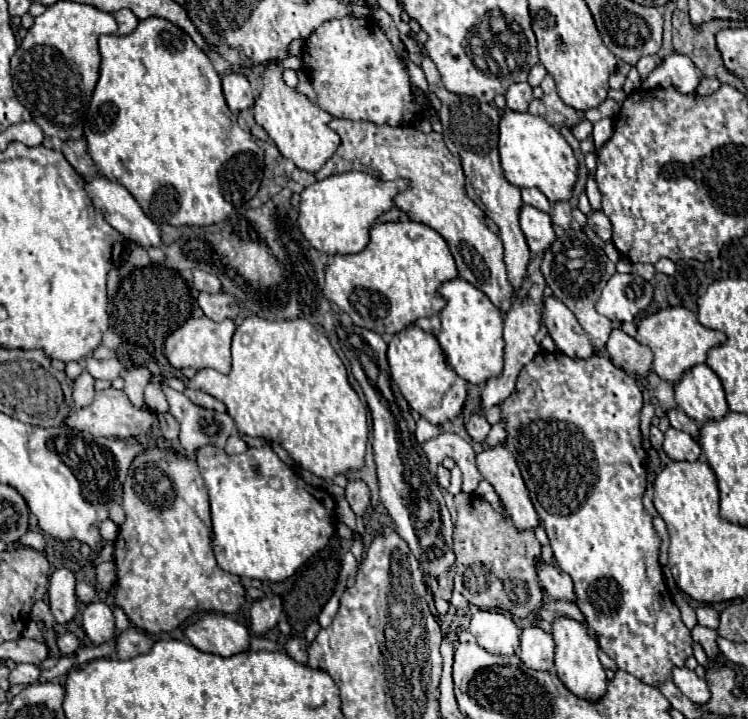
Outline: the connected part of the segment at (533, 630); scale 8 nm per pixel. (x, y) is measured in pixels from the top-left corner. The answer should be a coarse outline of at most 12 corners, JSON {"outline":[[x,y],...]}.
{"outline":[[539,626],[521,632],[521,660],[533,670],[553,668],[553,636]]}

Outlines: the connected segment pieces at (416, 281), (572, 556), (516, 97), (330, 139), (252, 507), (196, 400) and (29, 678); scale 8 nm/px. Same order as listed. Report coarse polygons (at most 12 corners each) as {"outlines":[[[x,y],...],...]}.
{"outlines":[[[383,222],[335,254],[323,296],[355,326],[397,334],[457,278],[421,222]],[[541,350],[499,404],[619,670],[693,654],[641,502],[635,378]],[[527,82],[513,84],[507,94],[507,108],[525,112],[533,100]],[[269,62],[255,122],[315,174],[339,148],[333,116]],[[199,448],[217,564],[283,582],[333,536],[331,494],[269,448]],[[201,390],[184,394],[197,406],[225,412],[225,404]],[[17,664],[11,684],[33,684],[39,678],[35,664]]]}

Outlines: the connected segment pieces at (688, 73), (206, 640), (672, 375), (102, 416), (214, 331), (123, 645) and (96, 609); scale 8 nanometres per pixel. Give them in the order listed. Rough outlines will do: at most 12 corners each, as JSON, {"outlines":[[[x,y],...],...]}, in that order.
{"outlines":[[[669,54],[643,86],[693,94],[699,72],[687,56]],[[225,614],[185,626],[201,652],[249,650],[249,630]],[[683,306],[637,322],[653,370],[675,384],[727,340]],[[123,390],[97,392],[91,406],[65,420],[93,436],[149,434],[151,410],[133,406]],[[191,318],[165,340],[175,368],[231,370],[233,320]],[[129,626],[117,638],[119,660],[149,652],[153,640]],[[91,602],[83,610],[83,628],[97,646],[113,638],[111,606]]]}

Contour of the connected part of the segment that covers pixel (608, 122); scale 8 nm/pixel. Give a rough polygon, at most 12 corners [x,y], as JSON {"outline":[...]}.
{"outline":[[603,118],[593,124],[595,150],[611,138],[613,118]]}

